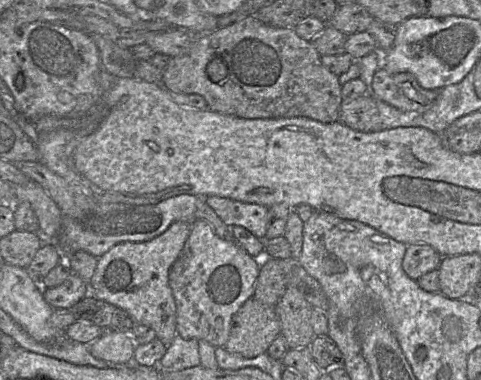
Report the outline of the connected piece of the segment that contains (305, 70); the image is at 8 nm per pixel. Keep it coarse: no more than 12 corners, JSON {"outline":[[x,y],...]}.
{"outline":[[248,16],[193,35],[168,92],[243,119],[339,121],[311,41]]}

